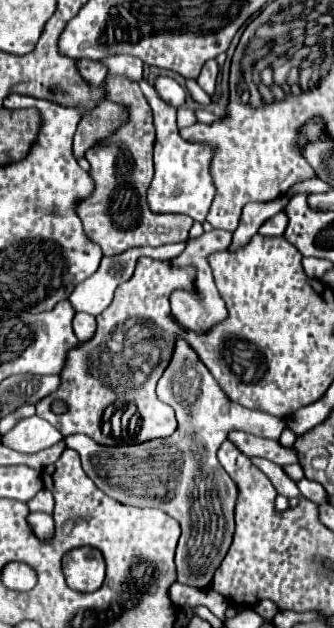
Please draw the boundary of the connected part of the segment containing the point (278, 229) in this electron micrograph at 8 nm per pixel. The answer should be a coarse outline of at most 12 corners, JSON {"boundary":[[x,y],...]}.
{"boundary":[[284,213],[270,217],[260,235],[284,235],[288,217]]}

